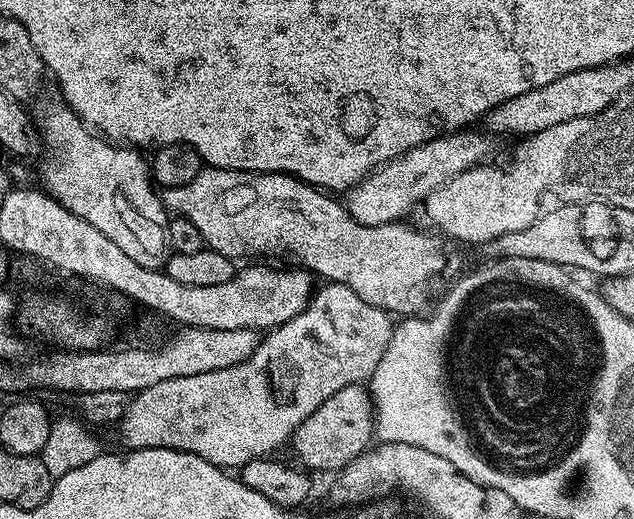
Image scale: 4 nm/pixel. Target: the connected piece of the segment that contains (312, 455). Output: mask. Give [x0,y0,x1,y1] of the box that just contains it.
[290,384,374,474]

